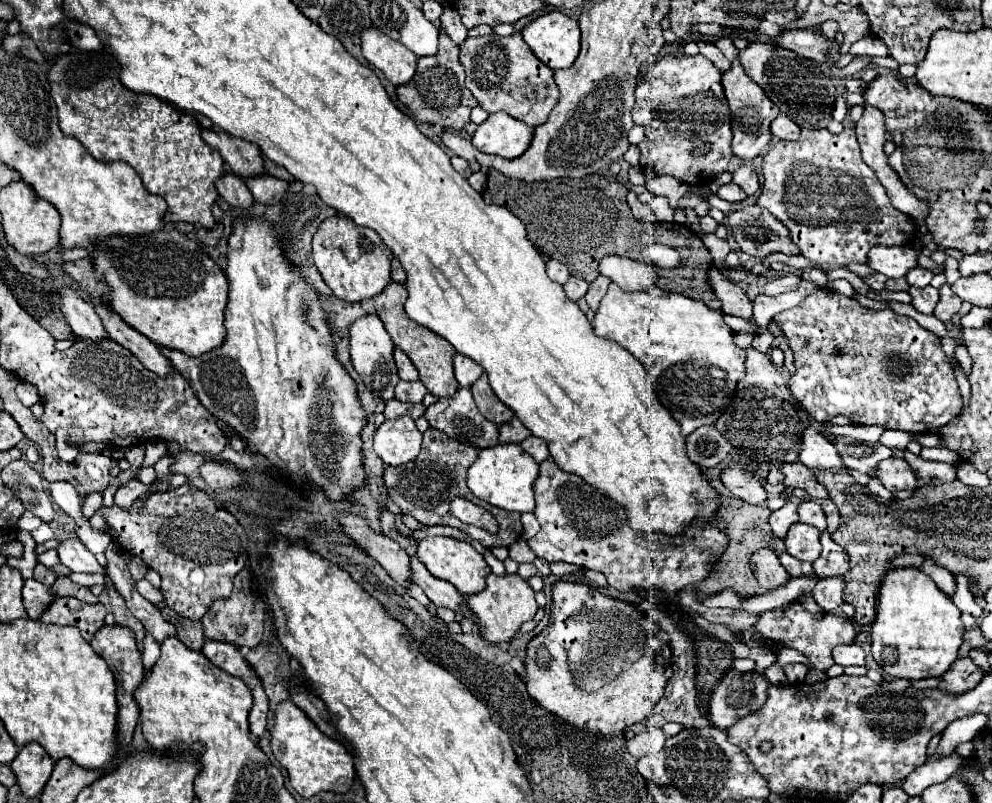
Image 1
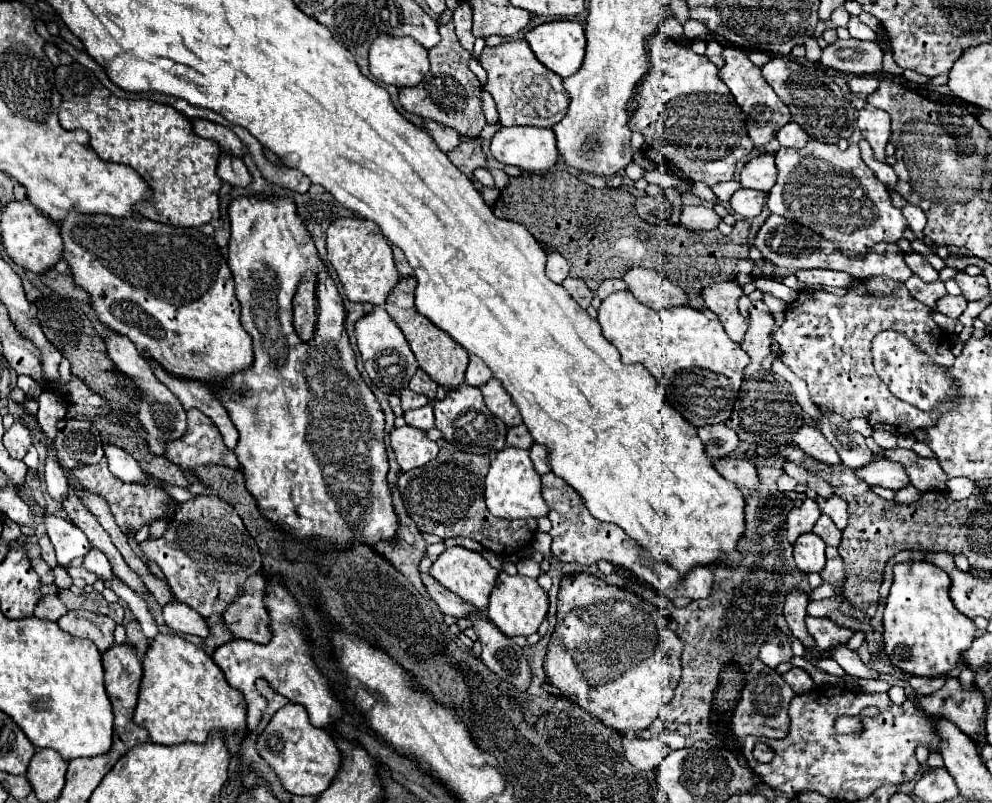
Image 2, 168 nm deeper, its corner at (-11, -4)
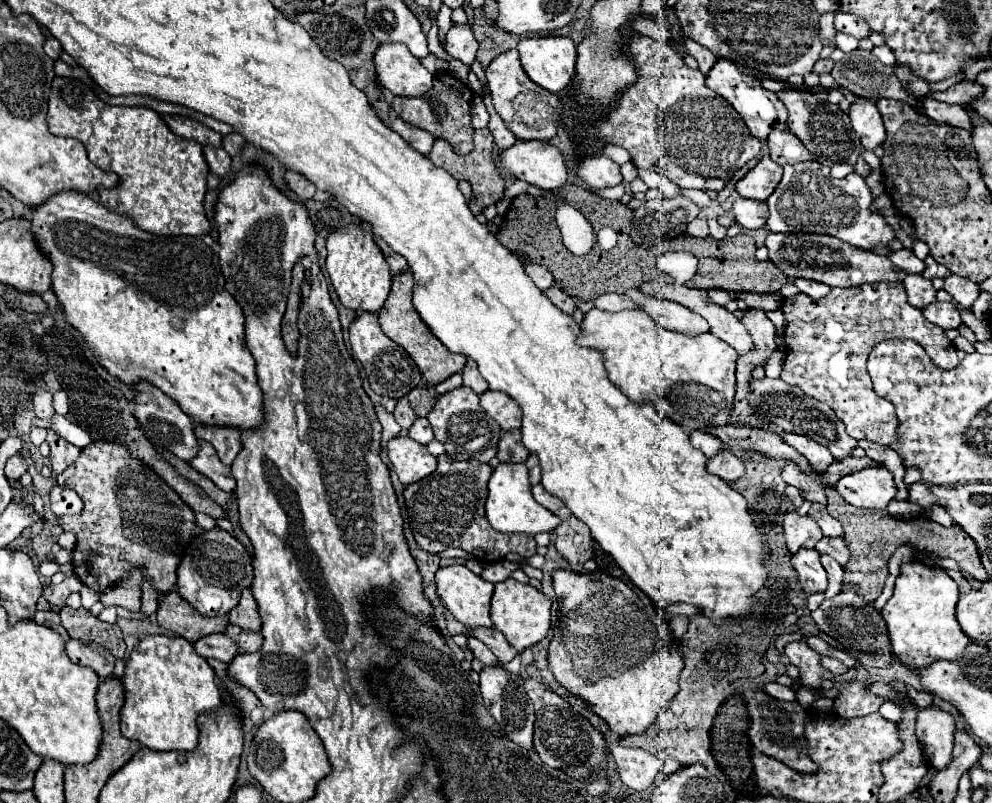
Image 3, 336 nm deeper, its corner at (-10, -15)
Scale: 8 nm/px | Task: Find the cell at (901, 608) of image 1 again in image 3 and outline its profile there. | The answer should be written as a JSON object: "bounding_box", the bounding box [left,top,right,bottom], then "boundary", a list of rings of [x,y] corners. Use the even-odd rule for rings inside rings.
{"bounding_box":[881,562,969,668],"boundary":[[[903,562],[901,564],[901,574],[895,582],[895,592],[887,600],[887,604],[881,610],[881,616],[887,622],[889,628],[889,638],[893,646],[893,654],[907,666],[907,668],[925,668],[937,660],[957,660],[963,656],[969,638],[961,630],[961,626],[955,620],[955,604],[959,598],[959,590],[955,580],[943,570],[935,566],[925,566],[923,562]]]}

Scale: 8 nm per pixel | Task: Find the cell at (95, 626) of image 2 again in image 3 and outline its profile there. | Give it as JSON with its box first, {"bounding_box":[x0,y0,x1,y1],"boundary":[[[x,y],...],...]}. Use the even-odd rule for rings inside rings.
{"bounding_box":[67,640,115,680],"boundary":[[[69,640],[67,644],[67,656],[71,658],[71,662],[79,664],[79,666],[89,666],[95,670],[95,674],[99,676],[99,680],[107,680],[113,672],[113,664],[115,658],[111,656],[111,662],[105,660],[105,656],[109,654],[107,650],[103,650],[103,654],[99,652],[99,648],[95,646],[85,646],[79,640]]]}

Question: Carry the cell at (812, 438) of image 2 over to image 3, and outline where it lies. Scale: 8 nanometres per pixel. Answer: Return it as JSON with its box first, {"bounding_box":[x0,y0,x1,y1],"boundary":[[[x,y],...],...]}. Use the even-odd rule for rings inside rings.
{"bounding_box":[781,434,833,472],"boundary":[[[783,434],[781,438],[783,438],[789,446],[793,446],[799,454],[803,454],[803,456],[809,460],[811,468],[817,470],[817,472],[823,472],[823,470],[829,468],[829,464],[833,462],[831,452],[829,452],[825,446],[817,444],[815,440],[807,438],[807,436],[799,436],[799,434]]]}

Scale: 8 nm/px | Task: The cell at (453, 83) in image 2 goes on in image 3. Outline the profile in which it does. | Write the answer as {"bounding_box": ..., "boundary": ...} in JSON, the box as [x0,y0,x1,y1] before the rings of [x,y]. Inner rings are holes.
{"bounding_box":[391,72,473,154],"boundary":[[[449,72],[435,74],[433,88],[417,98],[407,96],[395,96],[391,102],[391,108],[401,116],[405,122],[431,132],[435,138],[443,138],[453,146],[457,154],[467,154],[473,150],[473,126],[471,126],[471,98],[473,92],[469,86],[465,86],[461,80],[457,80]]]}

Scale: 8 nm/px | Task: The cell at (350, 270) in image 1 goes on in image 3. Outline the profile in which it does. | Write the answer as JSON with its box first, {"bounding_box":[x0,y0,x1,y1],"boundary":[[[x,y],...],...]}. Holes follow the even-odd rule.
{"bounding_box":[325,224,391,314],"boundary":[[[349,224],[333,232],[327,238],[325,268],[345,308],[373,312],[373,314],[377,314],[383,308],[391,290],[391,270],[389,270],[389,264],[385,264],[385,258],[377,248],[373,234],[369,230],[365,230],[359,224]]]}

